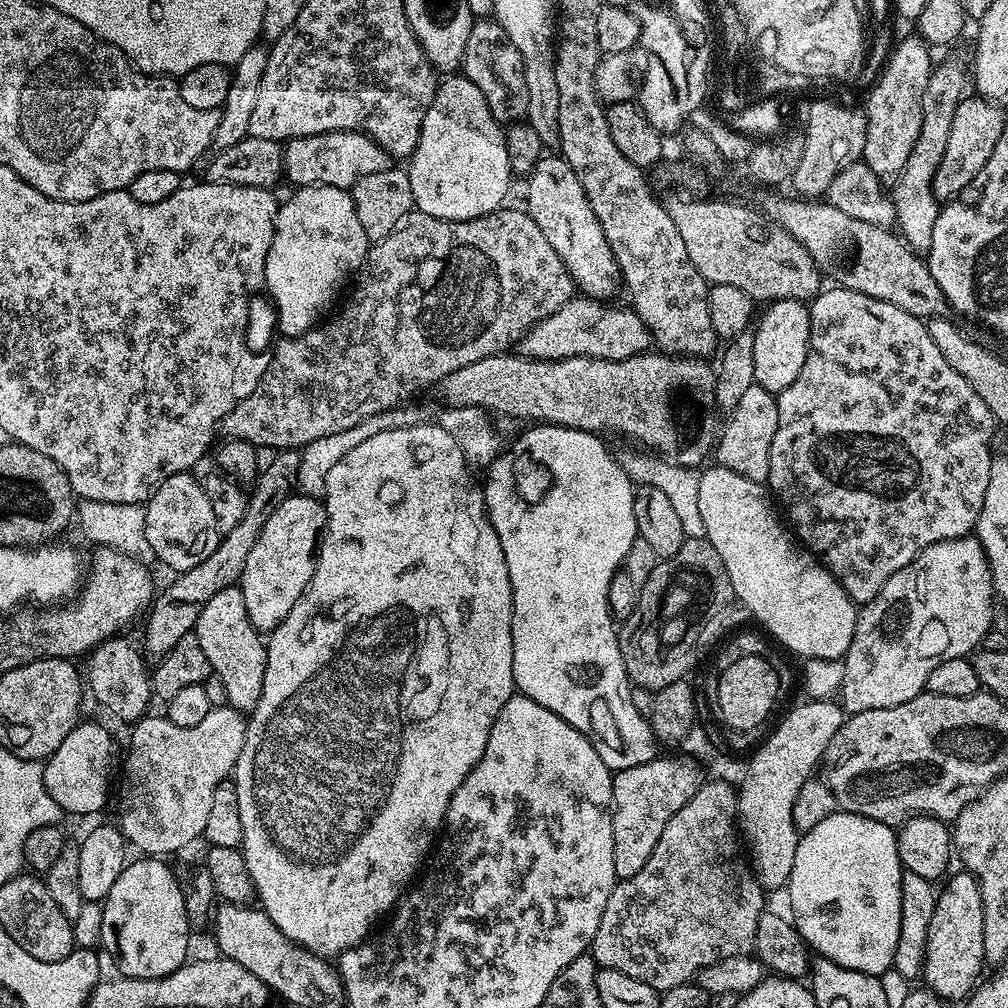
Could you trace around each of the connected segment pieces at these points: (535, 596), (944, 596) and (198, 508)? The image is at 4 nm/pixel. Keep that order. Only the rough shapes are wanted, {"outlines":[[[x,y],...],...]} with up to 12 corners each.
{"outlines":[[[595,432],[488,465],[513,685],[613,773],[657,759],[608,608],[634,482]],[[975,535],[926,546],[859,609],[844,712],[925,691],[994,628]],[[188,472],[146,501],[155,559],[176,574],[220,544],[203,483]]]}

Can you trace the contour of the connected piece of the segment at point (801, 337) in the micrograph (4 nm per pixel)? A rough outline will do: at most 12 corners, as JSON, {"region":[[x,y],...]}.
{"region":[[774,300],[759,313],[754,378],[774,394],[806,362],[809,305]]}

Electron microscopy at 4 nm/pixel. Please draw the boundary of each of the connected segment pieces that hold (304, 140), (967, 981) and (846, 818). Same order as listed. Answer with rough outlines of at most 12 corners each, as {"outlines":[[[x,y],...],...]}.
{"outlines":[[[365,132],[287,141],[292,186],[352,189],[390,166]],[[947,877],[930,918],[922,980],[960,1002],[977,987],[982,894]],[[837,810],[786,885],[813,953],[879,977],[902,926],[893,825]]]}

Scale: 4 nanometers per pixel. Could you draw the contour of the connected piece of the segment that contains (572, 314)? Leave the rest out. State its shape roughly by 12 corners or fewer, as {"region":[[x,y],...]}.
{"region":[[576,294],[528,329],[532,360],[643,356],[635,308]]}

